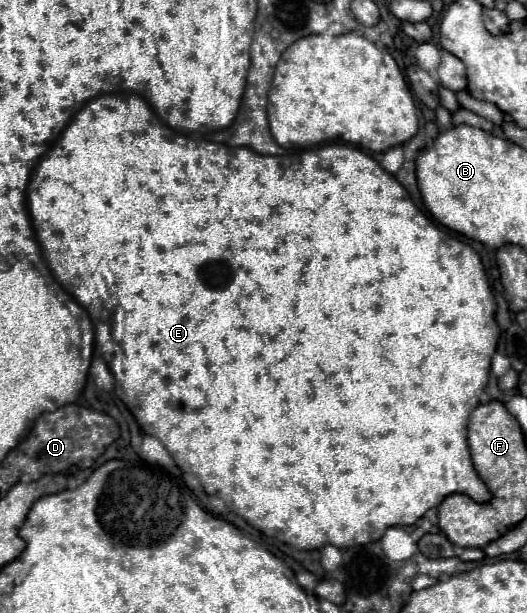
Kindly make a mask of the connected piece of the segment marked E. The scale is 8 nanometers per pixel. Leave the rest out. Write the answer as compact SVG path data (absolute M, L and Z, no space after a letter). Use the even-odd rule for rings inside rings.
M106 94L106 96L98 96L98 98L94 98L94 100L90 100L90 102L88 102L88 104L86 104L86 106L84 106L84 108L82 108L82 110L80 110L80 112L78 112L78 116L76 116L76 118L74 118L74 122L72 122L72 124L70 124L70 126L68 126L68 128L66 128L66 130L64 130L64 134L62 134L62 140L60 140L60 144L58 144L58 142L56 142L56 144L54 144L54 146L52 146L52 148L50 148L50 150L52 150L52 152L48 152L48 154L46 154L46 156L44 156L44 158L42 158L42 162L40 162L40 166L38 166L38 170L36 170L36 172L34 172L34 174L32 174L32 182L29 182L29 184L28 184L28 190L26 190L26 194L28 194L28 208L30 208L30 214L32 214L32 224L34 224L34 228L36 228L36 232L38 232L38 234L36 234L36 238L38 238L38 242L40 242L40 246L42 246L42 248L44 248L44 252L46 252L46 258L48 258L48 264L50 264L50 268L52 268L52 272L54 272L54 276L56 276L56 278L58 278L58 282L60 282L60 284L62 284L62 288L64 288L64 290L66 290L66 292L70 292L70 294L72 294L72 296L74 296L74 298L76 298L76 300L78 300L78 302L80 302L80 304L82 304L82 306L84 306L84 308L86 308L86 310L88 310L88 314L90 314L90 318L92 318L92 324L94 324L94 332L95 332L95 348L96 348L96 350L98 350L98 352L100 352L100 354L101 354L101 356L102 356L102 358L104 358L104 362L106 362L106 364L108 364L108 368L110 368L110 372L112 372L112 376L114 376L114 380L115 380L115 382L116 382L116 383L115 383L115 392L116 392L116 396L118 396L118 398L120 398L120 400L122 400L122 402L123 402L123 403L124 403L124 404L125 404L125 405L126 405L126 406L127 406L127 408L128 408L128 410L130 410L130 412L132 412L132 414L134 414L134 416L136 416L136 420L137 420L137 422L138 422L138 424L139 424L139 425L140 425L140 427L141 427L141 430L142 430L142 432L143 432L143 440L142 440L142 442L144 442L144 436L156 436L156 438L158 438L158 440L160 440L160 442L162 442L162 444L164 444L164 448L166 448L166 450L168 450L168 452L170 452L170 456L172 456L172 460L174 460L174 464L172 464L172 466L170 466L170 468L164 468L164 470L166 470L166 472L168 472L168 474L172 474L172 475L174 475L174 476L176 476L176 477L179 477L179 476L180 476L180 471L181 471L181 472L182 472L182 473L185 473L185 472L190 472L190 474L196 474L196 476L198 476L198 480L200 480L200 482L202 482L202 486L203 486L203 489L204 489L204 491L205 491L205 492L206 492L206 494L210 494L210 496L220 496L220 498L222 498L222 500L224 500L224 504L226 504L226 506L228 506L228 508L230 508L230 510L231 510L231 511L232 511L232 512L234 512L234 514L237 514L237 515L238 515L238 516L240 516L240 518L244 518L244 520L246 520L246 522L248 522L248 524L250 524L250 526L253 526L253 527L254 527L254 528L255 528L255 529L256 529L256 530L258 530L258 531L260 531L260 532L261 532L261 533L264 533L264 535L265 535L265 536L268 536L268 537L273 537L273 536L276 536L276 538L278 538L278 540L280 540L280 542L282 542L282 543L286 543L286 544L288 544L288 545L290 545L290 546L296 546L296 549L298 549L298 550L318 550L318 548L322 548L322 546L326 546L326 544L332 544L332 546L336 546L336 548L348 548L348 546L354 546L354 545L358 545L358 544L360 544L360 545L364 545L364 544L367 544L367 543L369 543L369 542L374 542L374 540L380 540L380 538L382 538L382 532L386 532L386 528L390 528L390 526L412 526L412 524L416 524L416 522L418 522L418 520L420 520L420 518L422 518L422 516L424 516L424 514L426 514L426 512L428 512L428 510L430 510L430 508L436 508L436 506L438 506L438 504L442 504L442 500L444 500L444 498L446 498L446 496L450 496L450 494L454 494L454 492L458 492L458 494L466 494L466 496L470 496L470 498L472 498L472 500L476 500L476 502L488 502L488 500L490 500L490 498L492 498L492 494L490 494L490 490L488 490L488 488L486 488L486 484L484 484L484 482L482 482L482 480L480 480L480 476L478 476L478 474L476 474L476 470L474 470L474 466L472 466L472 458L470 458L470 450L468 450L468 420L470 420L470 414L472 414L472 412L474 412L474 408L476 408L476 406L478 406L478 404L480 404L480 394L482 394L482 392L484 392L484 389L485 389L485 387L486 387L486 385L487 385L487 382L488 382L488 377L489 377L489 374L490 374L490 364L491 364L491 360L492 360L492 356L494 356L494 352L496 352L496 350L497 350L497 344L498 344L498 339L499 339L499 336L500 336L500 328L499 328L499 327L498 327L498 325L497 325L497 322L496 322L496 318L495 318L495 312L496 312L496 301L495 301L495 298L494 298L494 295L493 295L493 293L492 293L492 289L491 289L491 287L490 287L490 284L489 284L489 282L488 282L488 275L487 275L487 273L486 273L486 271L485 271L485 269L484 269L484 267L483 267L483 264L482 264L482 261L481 261L481 258L480 258L480 256L479 256L479 255L478 255L478 254L476 254L476 252L474 252L474 250L472 250L472 248L470 248L470 246L469 246L469 245L468 245L468 244L465 244L465 243L464 243L464 242L462 242L462 241L460 241L460 240L458 240L458 239L457 239L457 240L456 240L456 238L454 238L454 237L452 237L452 236L450 236L450 234L446 234L446 232L442 232L442 229L440 229L440 228L437 228L437 224L432 224L432 222L430 222L430 220L428 220L428 218L427 218L427 217L426 217L426 216L424 216L424 214L422 214L422 212L420 212L420 210L418 210L418 208L416 208L416 206L414 206L414 202L412 202L412 200L410 200L410 198L408 198L408 194L406 194L406 190L404 190L404 188L402 188L402 184L400 184L400 182L398 182L398 180L396 180L396 178L394 178L394 176L392 176L392 174L390 174L390 172L386 172L386 170L384 170L384 168L382 168L382 166L380 166L380 164L378 164L378 162L376 162L376 160L375 160L375 159L373 159L373 158L372 158L372 157L371 157L371 156L370 156L370 155L369 155L369 154L367 154L367 153L365 153L365 152L364 152L364 151L363 151L363 150L361 150L361 149L360 149L360 148L357 148L357 147L355 147L355 146L353 146L353 145L349 145L349 144L346 144L346 143L340 143L340 142L331 142L331 143L327 143L327 144L326 144L326 145L321 145L321 146L319 146L319 147L318 147L318 148L312 148L312 149L307 149L307 150L304 150L304 151L303 151L303 152L302 152L302 154L294 154L294 156L262 156L262 154L258 154L258 152L254 152L254 150L250 150L250 148L244 148L244 146L242 146L242 148L230 148L230 146L224 146L224 144L216 144L216 142L208 142L208 140L194 140L194 138L188 138L188 136L186 136L186 134L180 134L180 132L176 132L176 130L172 130L172 128L168 128L168 126L166 126L166 124L164 124L164 122L162 122L162 120L160 120L160 118L158 118L158 116L156 116L156 112L154 112L154 110L152 110L152 108L150 108L150 104L148 104L148 102L146 102L146 100L142 100L142 98L140 98L140 96L138 96L138 94L124 94L124 96L116 96L116 94ZM106 324L110 324L110 326L112 326L112 324L114 324L114 330L120 330L120 332L106 332Z

